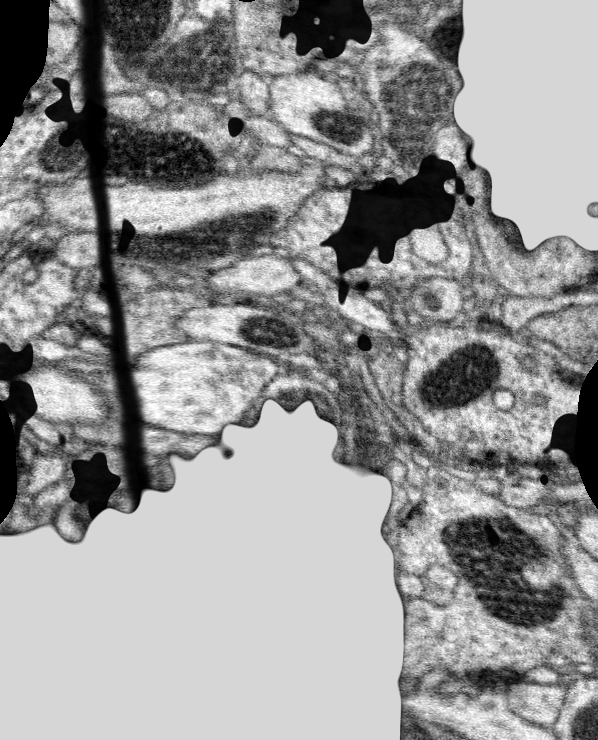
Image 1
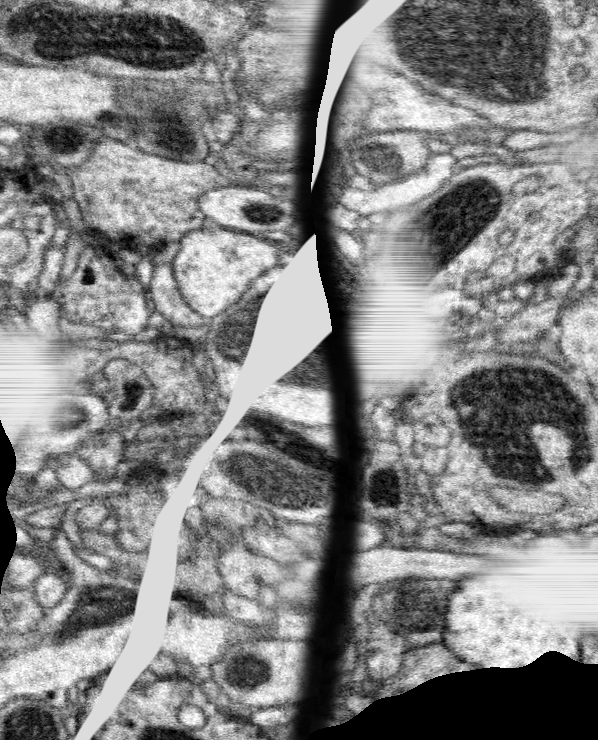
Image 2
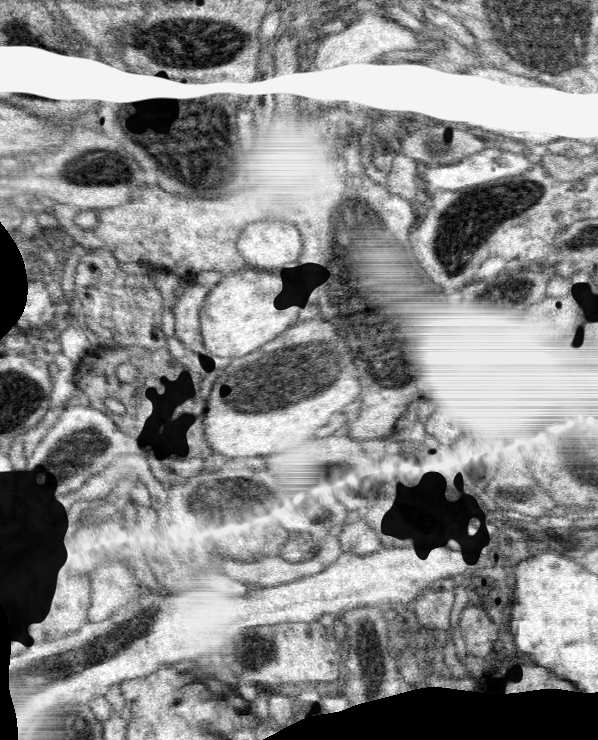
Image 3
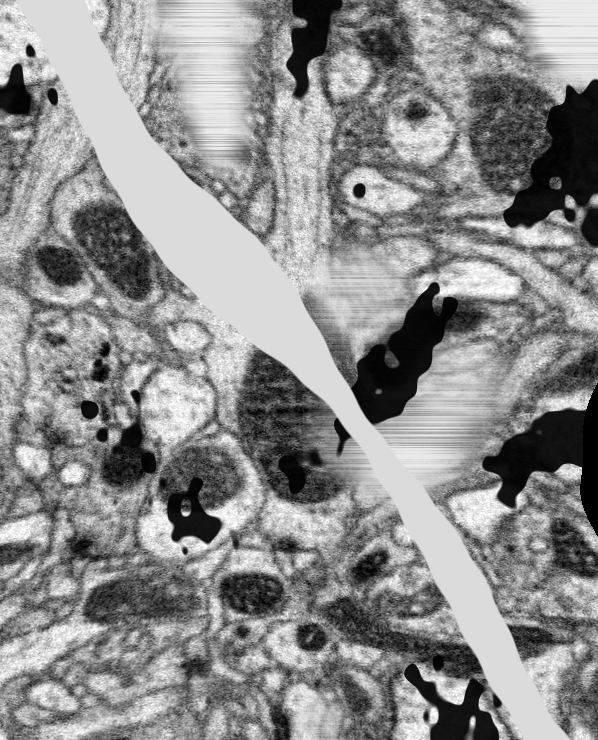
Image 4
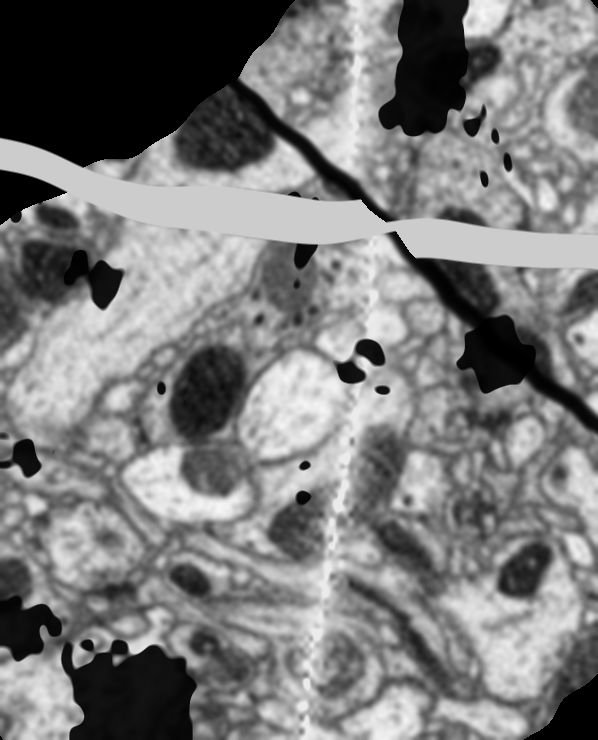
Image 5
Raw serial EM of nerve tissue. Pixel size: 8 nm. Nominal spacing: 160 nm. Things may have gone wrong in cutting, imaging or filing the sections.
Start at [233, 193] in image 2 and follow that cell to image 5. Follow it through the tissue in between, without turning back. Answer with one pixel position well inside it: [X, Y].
[385, 326]

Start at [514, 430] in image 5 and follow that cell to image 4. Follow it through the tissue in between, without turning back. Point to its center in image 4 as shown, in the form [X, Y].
[405, 255]

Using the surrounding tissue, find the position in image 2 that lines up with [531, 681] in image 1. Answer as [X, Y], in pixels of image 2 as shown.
[539, 531]

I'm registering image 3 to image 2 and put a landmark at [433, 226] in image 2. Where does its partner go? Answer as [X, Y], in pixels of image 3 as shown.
[480, 204]

